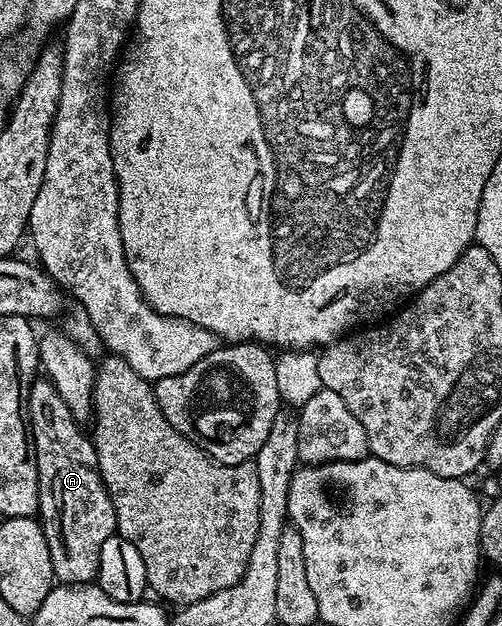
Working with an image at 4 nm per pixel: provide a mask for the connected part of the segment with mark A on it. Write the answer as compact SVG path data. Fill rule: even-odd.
M39 376L39 379L32 384L31 387L26 387L25 390L25 421L29 427L29 446L33 451L35 467L39 473L39 512L38 517L46 520L51 518L51 522L55 527L49 530L49 552L52 554L53 572L56 579L63 584L91 584L96 581L99 572L99 557L101 556L101 544L105 540L109 540L116 533L115 529L115 509L113 502L105 488L101 476L99 475L99 465L97 464L97 452L95 451L95 443L85 433L84 427L76 420L69 408L65 408L65 400L61 400L61 396L57 396L57 388L53 388L53 384L48 382L46 377Z

